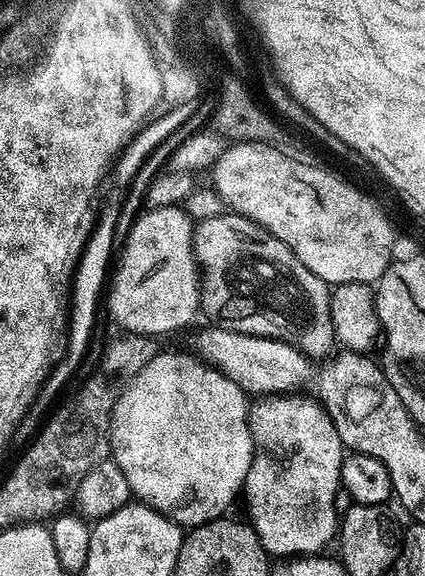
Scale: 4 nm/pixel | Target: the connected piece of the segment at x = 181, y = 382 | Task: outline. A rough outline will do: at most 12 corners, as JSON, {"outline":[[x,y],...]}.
{"outline":[[159,351],[110,451],[183,529],[225,517],[254,461],[248,393]]}

